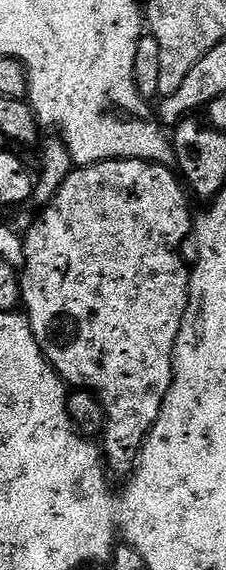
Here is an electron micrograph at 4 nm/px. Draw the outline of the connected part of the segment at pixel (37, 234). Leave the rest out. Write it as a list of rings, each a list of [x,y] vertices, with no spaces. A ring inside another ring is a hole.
[[[105,160],[87,167],[76,167],[65,178],[61,190],[52,198],[50,204],[31,224],[31,229],[22,237],[24,246],[24,264],[21,267],[23,303],[27,321],[31,323],[33,334],[45,354],[45,358],[55,367],[55,373],[63,383],[75,390],[93,392],[103,408],[103,430],[101,433],[101,452],[105,464],[112,473],[130,473],[143,449],[143,439],[151,432],[152,426],[161,414],[165,394],[175,376],[175,343],[181,330],[181,322],[187,309],[187,291],[191,285],[189,264],[183,261],[179,251],[183,243],[189,240],[193,232],[193,212],[187,205],[188,193],[180,177],[165,164],[152,164],[149,160]]]

